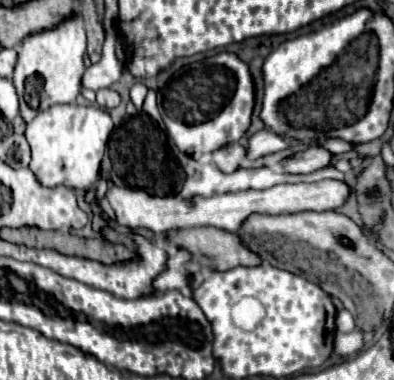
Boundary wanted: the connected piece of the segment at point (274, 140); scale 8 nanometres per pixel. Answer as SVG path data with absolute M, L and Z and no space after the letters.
M260 130L250 138L250 146L248 146L248 158L260 158L272 152L280 152L290 148L292 142L288 142L286 138L282 138L280 134L274 134L272 130Z

